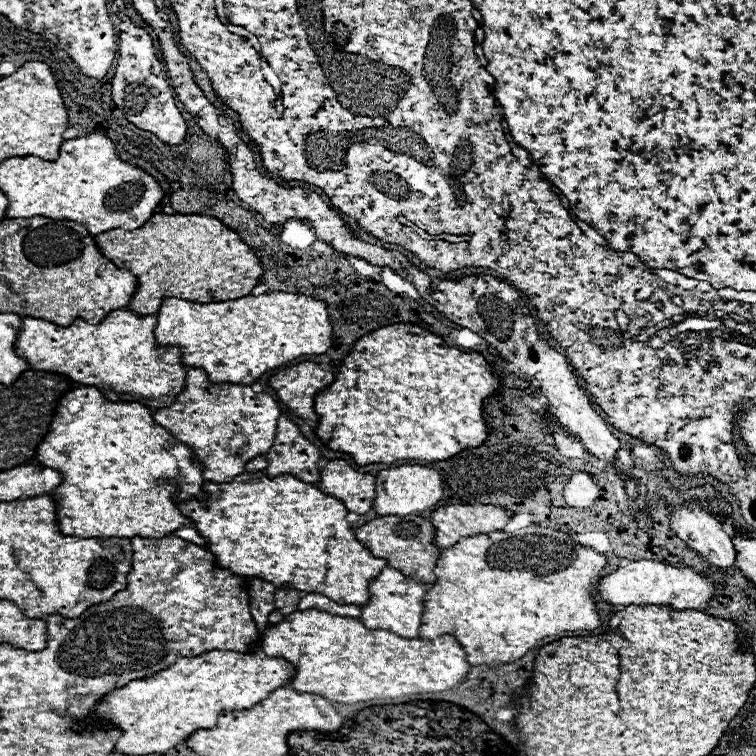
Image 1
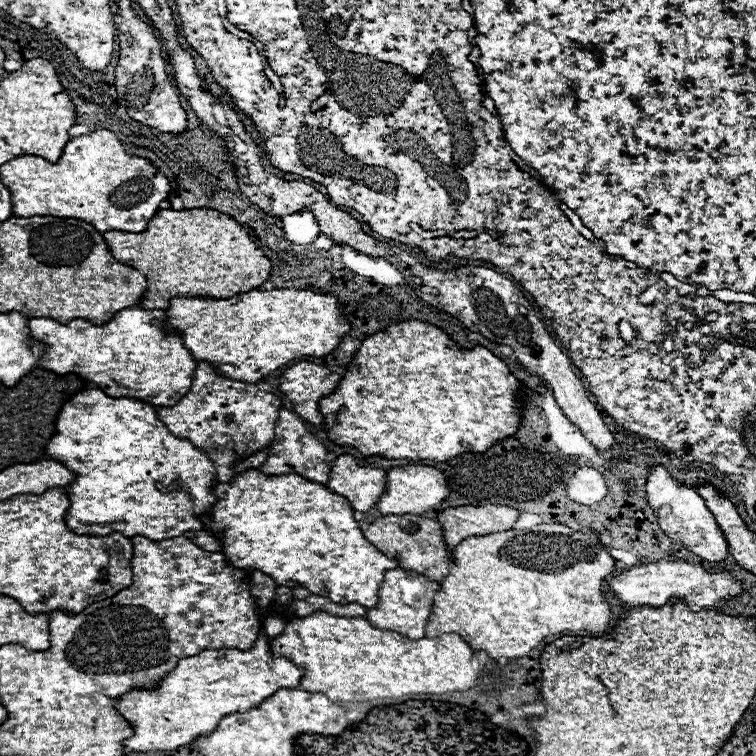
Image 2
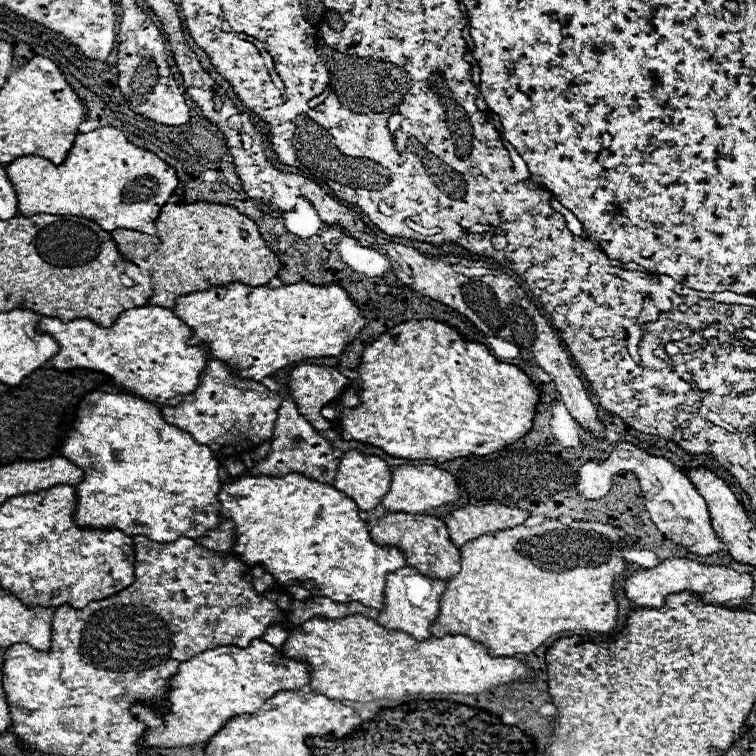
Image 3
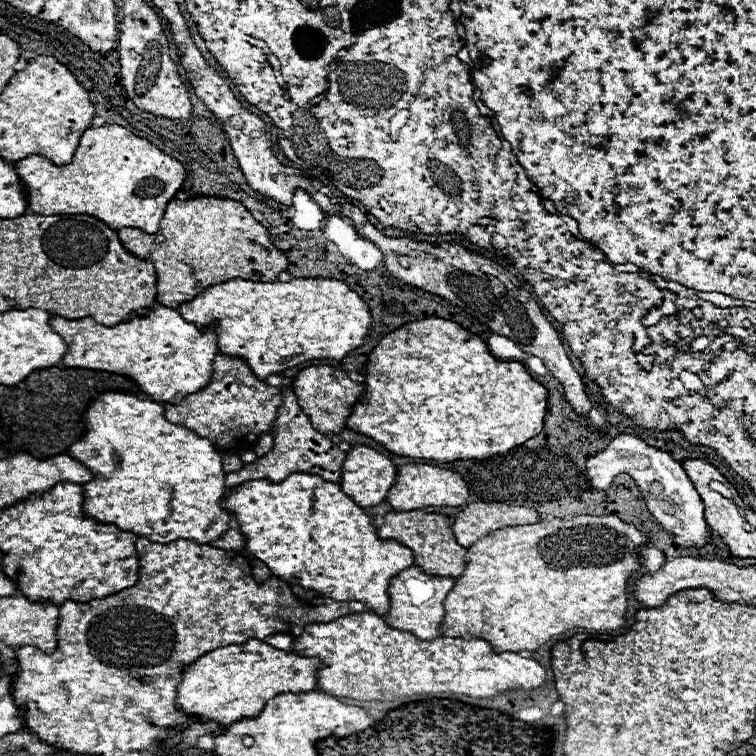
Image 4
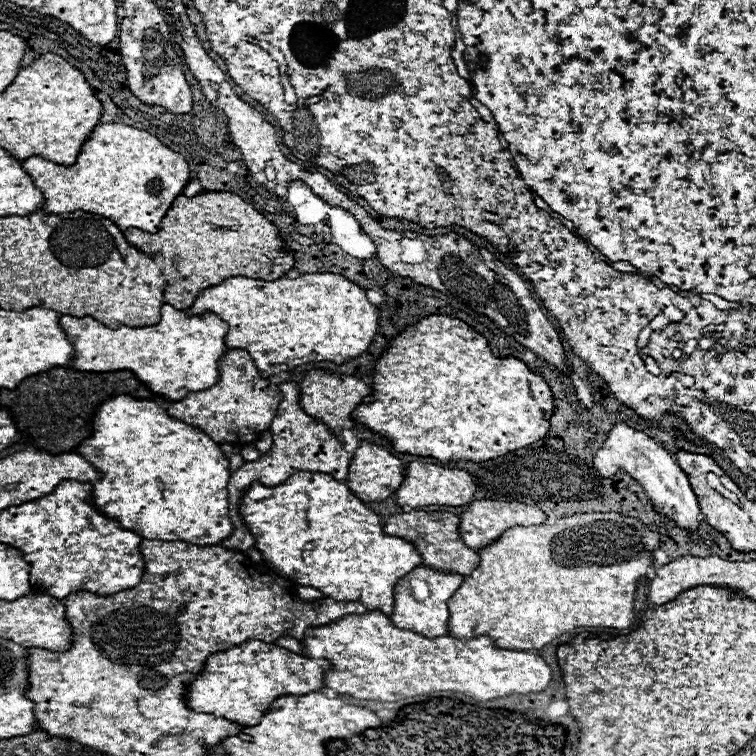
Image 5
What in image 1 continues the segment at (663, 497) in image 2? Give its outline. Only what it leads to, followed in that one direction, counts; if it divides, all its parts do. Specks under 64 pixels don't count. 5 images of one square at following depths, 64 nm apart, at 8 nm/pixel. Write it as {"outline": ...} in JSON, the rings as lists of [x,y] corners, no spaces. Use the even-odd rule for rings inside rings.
{"outline":[[[696,504],[682,510],[672,510],[672,528],[676,534],[698,554],[706,556],[704,560],[718,566],[730,568],[736,560],[736,550],[732,538],[722,530],[722,526],[706,514]]]}

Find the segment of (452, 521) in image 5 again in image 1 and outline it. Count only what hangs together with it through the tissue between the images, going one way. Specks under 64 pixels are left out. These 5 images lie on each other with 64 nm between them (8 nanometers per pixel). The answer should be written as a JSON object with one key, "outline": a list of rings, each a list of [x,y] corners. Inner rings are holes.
{"outline":[[[382,516],[360,526],[354,534],[376,558],[384,558],[390,568],[404,576],[412,576],[424,584],[432,584],[436,580],[434,566],[440,550],[432,544],[434,526],[428,520],[420,516]]]}

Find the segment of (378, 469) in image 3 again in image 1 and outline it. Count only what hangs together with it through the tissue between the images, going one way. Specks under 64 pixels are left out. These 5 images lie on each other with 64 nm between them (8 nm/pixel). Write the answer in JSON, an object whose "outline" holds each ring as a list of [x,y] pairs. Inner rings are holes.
{"outline":[[[330,460],[320,470],[316,486],[320,492],[344,502],[348,512],[356,514],[368,512],[376,498],[376,478],[356,472],[346,460]]]}

